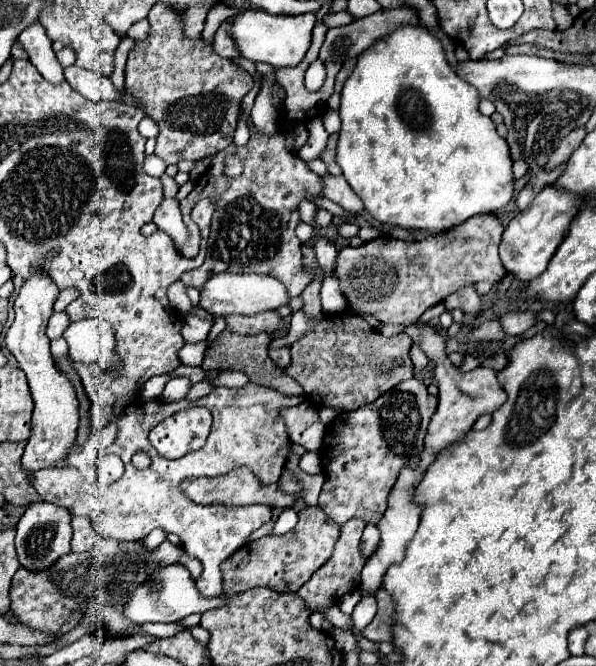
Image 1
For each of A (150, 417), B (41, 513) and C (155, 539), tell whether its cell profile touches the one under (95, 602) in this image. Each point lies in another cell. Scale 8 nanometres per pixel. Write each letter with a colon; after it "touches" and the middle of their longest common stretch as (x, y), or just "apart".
A: touches (196, 558)
B: touches (45, 568)
C: touches (153, 548)

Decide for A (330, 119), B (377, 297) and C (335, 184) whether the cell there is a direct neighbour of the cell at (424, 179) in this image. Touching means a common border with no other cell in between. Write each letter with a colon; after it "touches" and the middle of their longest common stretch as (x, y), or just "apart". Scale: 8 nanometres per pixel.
A: touches (340, 120)
B: touches (464, 221)
C: touches (354, 192)

